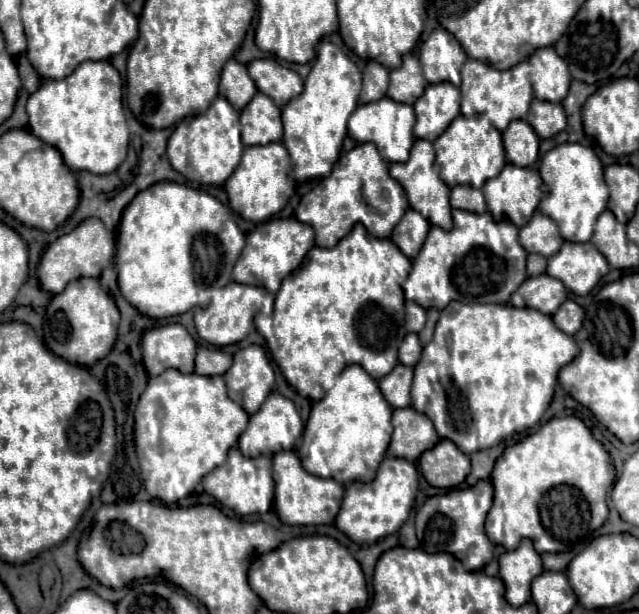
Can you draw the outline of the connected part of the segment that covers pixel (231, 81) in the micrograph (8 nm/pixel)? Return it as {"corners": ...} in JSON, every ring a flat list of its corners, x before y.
{"corners":[[235,59,227,61,221,73,219,95,225,97,237,111,241,111,255,93,257,93,257,87,253,85,253,79,249,77,247,67]]}

